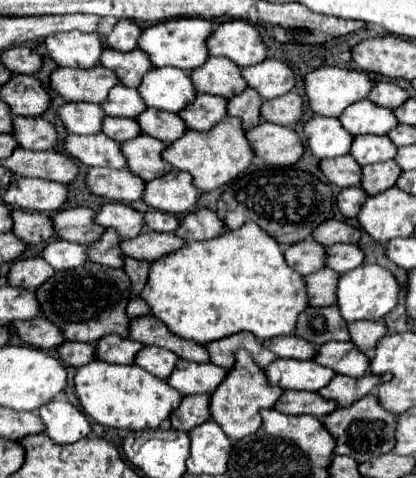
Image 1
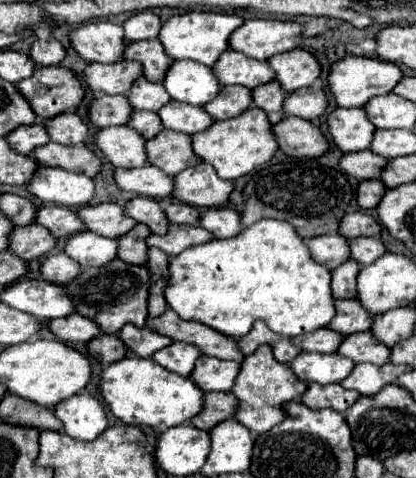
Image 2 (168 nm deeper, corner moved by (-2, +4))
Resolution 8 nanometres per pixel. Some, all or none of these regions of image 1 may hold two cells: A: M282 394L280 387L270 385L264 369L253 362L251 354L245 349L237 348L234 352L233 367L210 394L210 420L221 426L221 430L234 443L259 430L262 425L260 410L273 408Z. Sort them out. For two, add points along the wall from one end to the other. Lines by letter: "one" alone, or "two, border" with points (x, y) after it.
A: one

